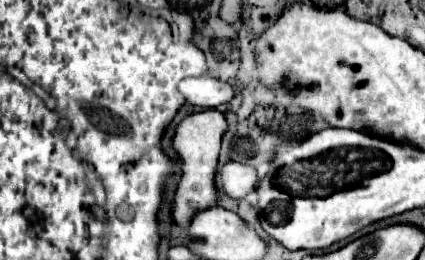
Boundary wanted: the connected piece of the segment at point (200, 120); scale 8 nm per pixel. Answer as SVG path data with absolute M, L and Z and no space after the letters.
M206 110L198 114L186 116L174 130L174 150L178 158L182 160L182 174L180 182L176 186L174 198L170 202L170 214L176 224L186 226L190 224L190 218L200 208L208 208L216 204L216 186L214 186L214 172L218 166L218 152L222 134L226 130L226 120L218 110Z

